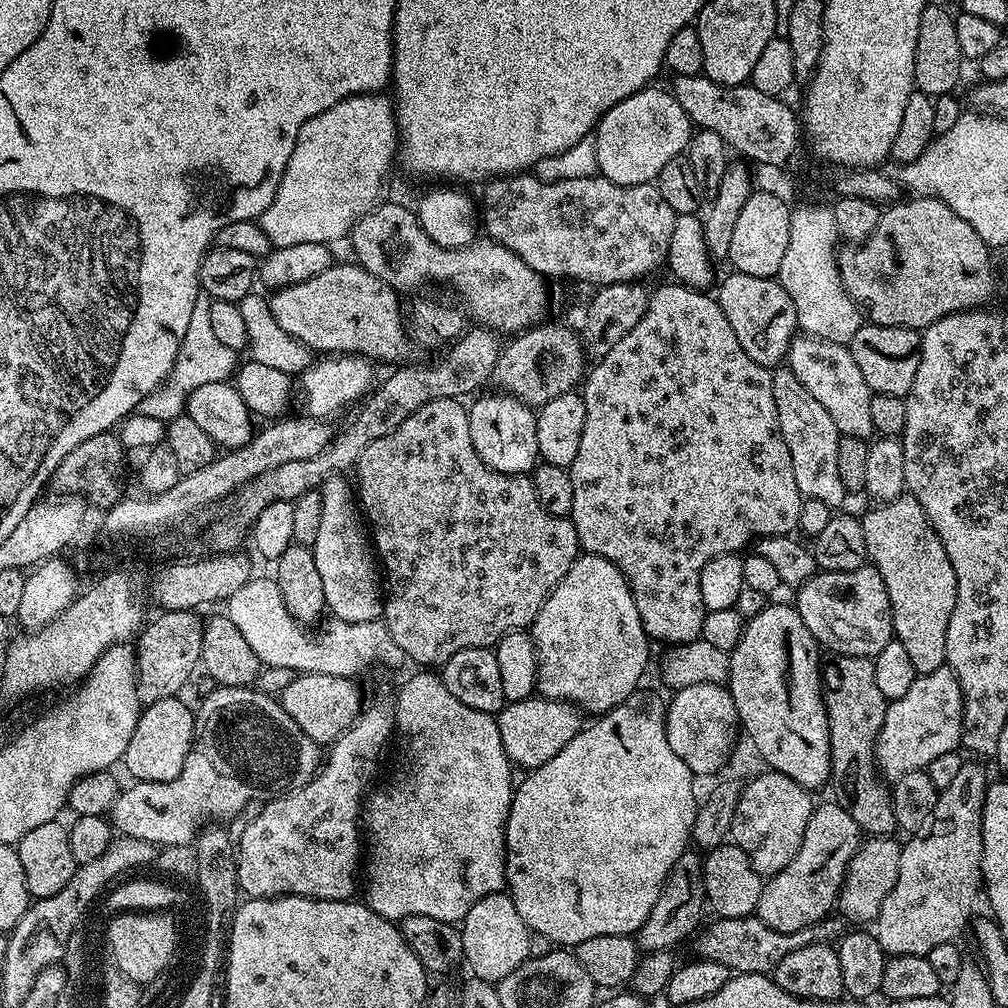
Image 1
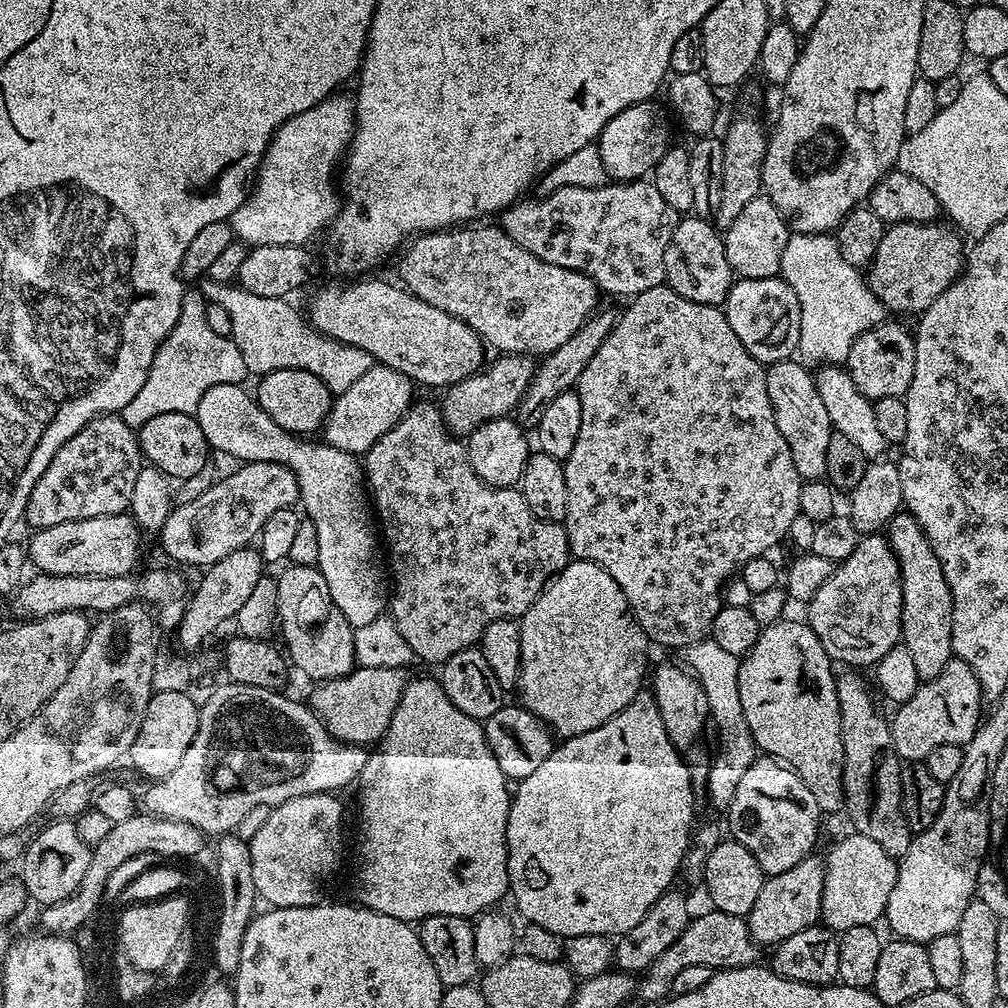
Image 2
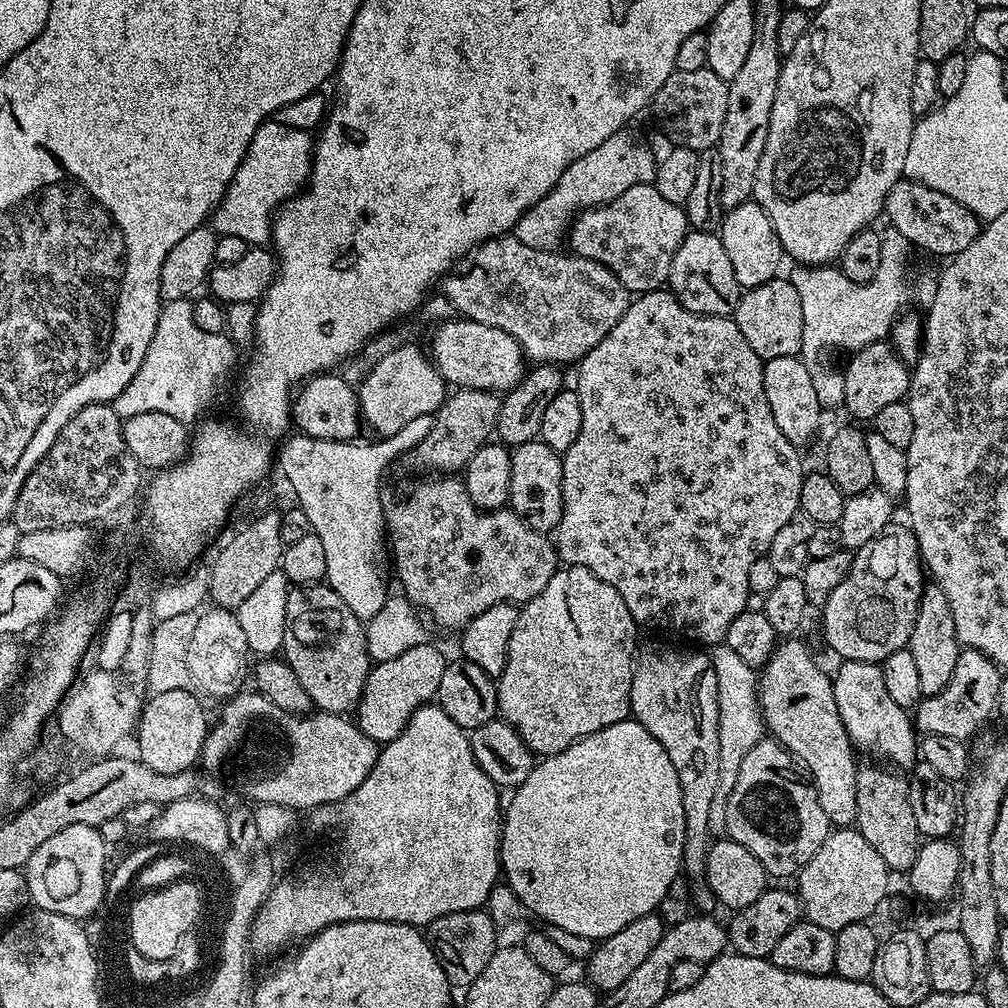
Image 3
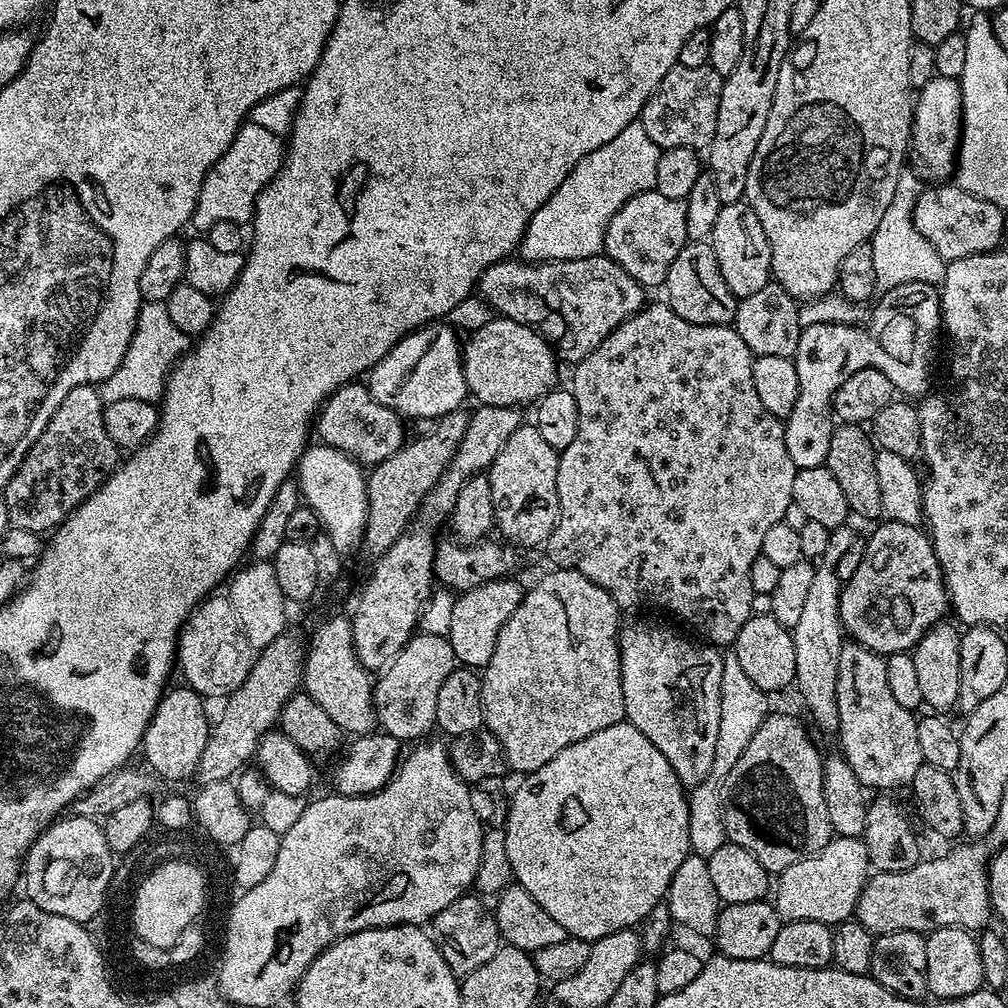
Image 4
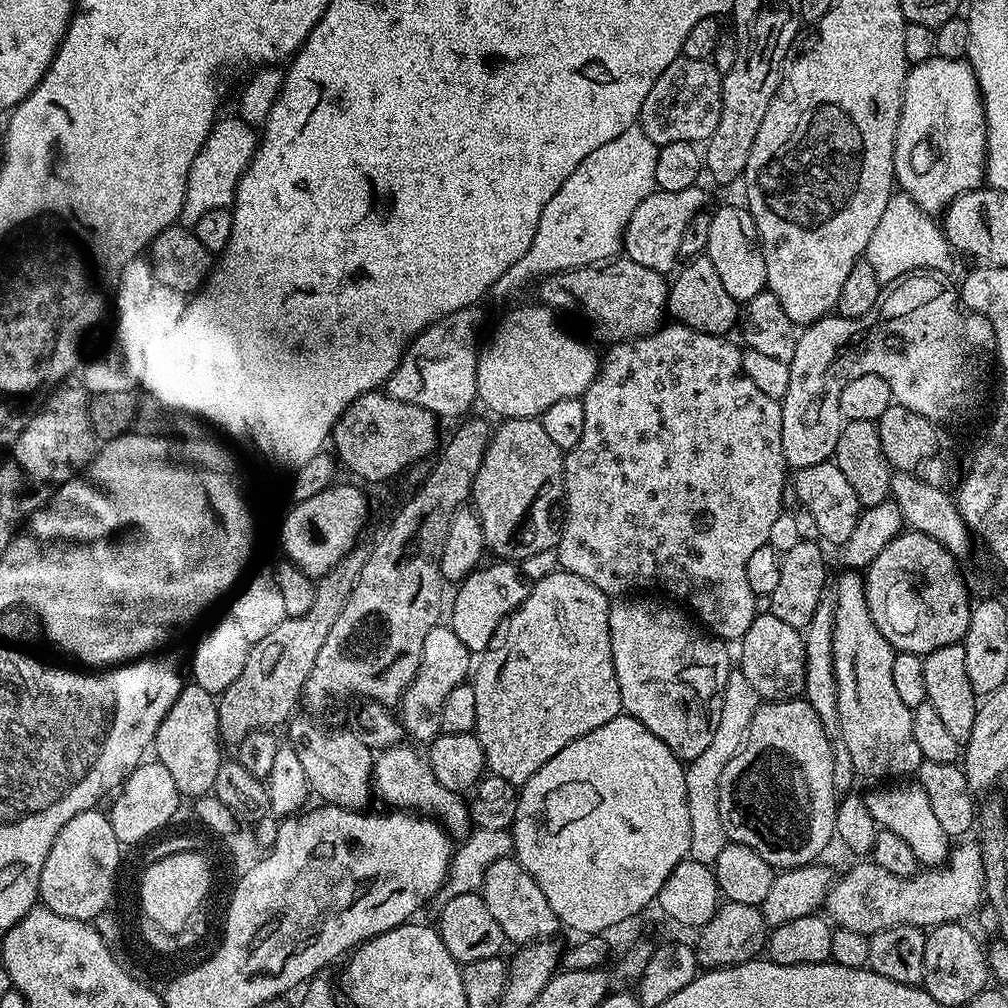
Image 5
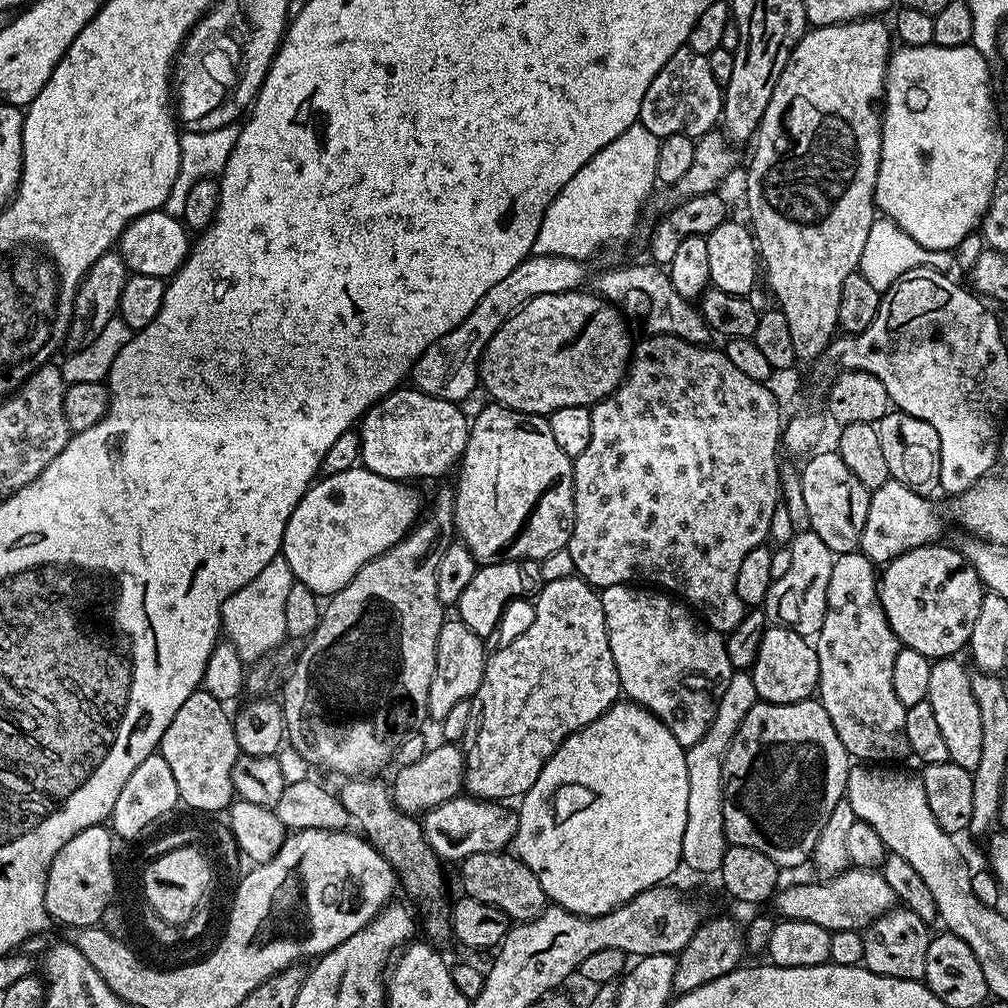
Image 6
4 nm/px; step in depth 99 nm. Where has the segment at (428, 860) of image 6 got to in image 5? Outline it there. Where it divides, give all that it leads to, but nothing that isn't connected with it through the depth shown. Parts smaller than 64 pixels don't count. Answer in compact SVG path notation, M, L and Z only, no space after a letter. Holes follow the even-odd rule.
M293 715L286 725L288 731L287 743L292 746L302 762L303 773L306 774L306 782L313 793L321 796L324 804L333 804L339 808L350 808L353 810L364 810L369 807L368 799L373 799L374 789L372 786L372 766L374 763L374 752L368 747L367 739L359 731L348 728L319 728L313 717Z

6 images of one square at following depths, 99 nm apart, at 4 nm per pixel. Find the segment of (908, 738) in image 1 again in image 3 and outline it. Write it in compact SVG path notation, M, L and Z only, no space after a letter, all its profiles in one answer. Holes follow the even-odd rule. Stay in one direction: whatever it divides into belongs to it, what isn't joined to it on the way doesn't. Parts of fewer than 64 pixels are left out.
M961 647L954 675L938 694L925 696L914 709L914 724L924 734L947 734L965 742L991 718L1000 702L1001 669L986 654Z

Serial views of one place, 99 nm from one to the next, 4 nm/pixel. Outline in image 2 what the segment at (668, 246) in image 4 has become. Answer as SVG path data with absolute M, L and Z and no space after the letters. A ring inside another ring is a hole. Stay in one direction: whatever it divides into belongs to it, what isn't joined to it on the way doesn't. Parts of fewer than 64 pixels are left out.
M647 179L609 182L597 188L566 186L540 198L544 200L528 199L521 199L499 213L498 226L510 238L514 238L518 246L530 250L534 258L550 262L550 266L562 266L566 270L586 274L601 293L613 292L623 298L642 294L642 290L654 290L654 286L665 283L666 246L673 244L677 235L678 213Z

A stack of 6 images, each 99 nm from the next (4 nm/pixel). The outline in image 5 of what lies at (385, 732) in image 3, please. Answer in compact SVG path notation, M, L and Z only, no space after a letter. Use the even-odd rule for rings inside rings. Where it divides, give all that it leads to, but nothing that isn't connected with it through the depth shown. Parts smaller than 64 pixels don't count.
M437 626L434 630L430 630L430 634L426 634L416 676L398 701L398 709L400 708L398 719L409 737L431 742L441 735L442 706L446 703L450 690L454 690L454 686L465 683L473 668L473 653L469 652L466 646L462 646L458 634L454 634L451 626Z

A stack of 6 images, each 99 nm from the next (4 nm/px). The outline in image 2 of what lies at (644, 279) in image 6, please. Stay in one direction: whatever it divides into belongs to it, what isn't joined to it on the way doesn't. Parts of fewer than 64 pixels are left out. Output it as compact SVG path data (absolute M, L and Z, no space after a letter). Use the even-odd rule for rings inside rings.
M460 226L455 230L425 232L415 237L403 249L403 252L405 251L404 257L400 260L401 278L399 277L399 279L402 281L403 287L407 288L409 292L413 292L418 298L422 298L422 302L430 302L430 306L438 306L438 310L446 310L446 314L466 322L466 326L473 328L489 349L497 348L495 351L500 354L543 358L550 355L554 350L558 350L558 346L562 346L562 342L570 342L570 338L574 338L574 334L578 334L580 327L592 317L593 312L597 311L599 304L596 303L602 299L602 293L596 287L595 282L581 272L566 270L562 266L550 266L550 262L534 258L534 254L530 254L530 250L518 246L518 242L514 242L514 238L510 238L499 226L492 226L492 228L476 227L480 226Z

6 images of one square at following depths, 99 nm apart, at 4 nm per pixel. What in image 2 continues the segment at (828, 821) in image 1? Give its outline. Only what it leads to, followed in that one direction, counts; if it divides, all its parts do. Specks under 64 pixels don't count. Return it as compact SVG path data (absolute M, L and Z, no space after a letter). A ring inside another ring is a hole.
M819 855L806 857L798 865L782 874L768 876L758 899L746 917L748 929L757 945L775 946L798 934L799 930L813 927L821 917L822 886L824 885L824 863Z

